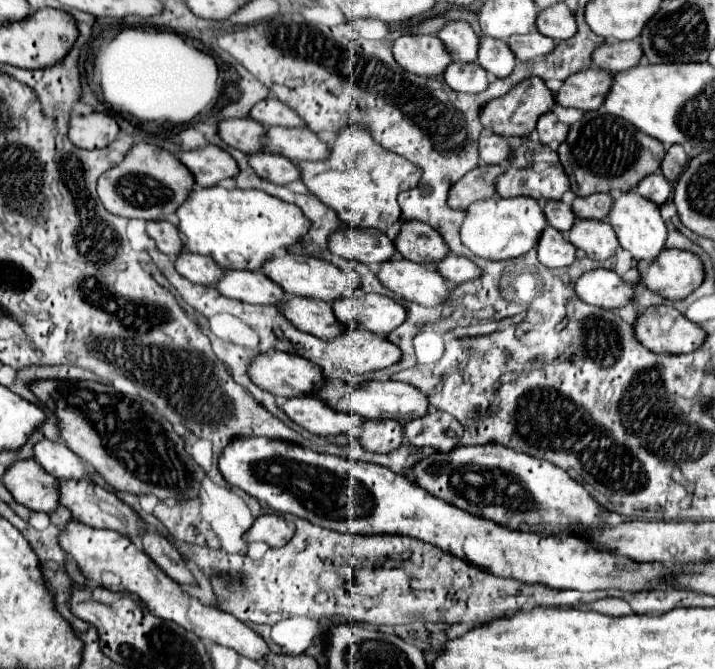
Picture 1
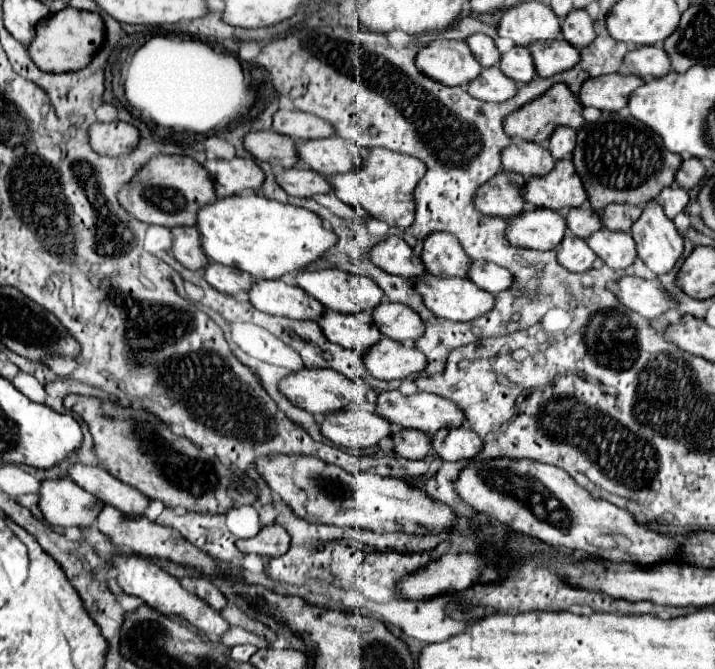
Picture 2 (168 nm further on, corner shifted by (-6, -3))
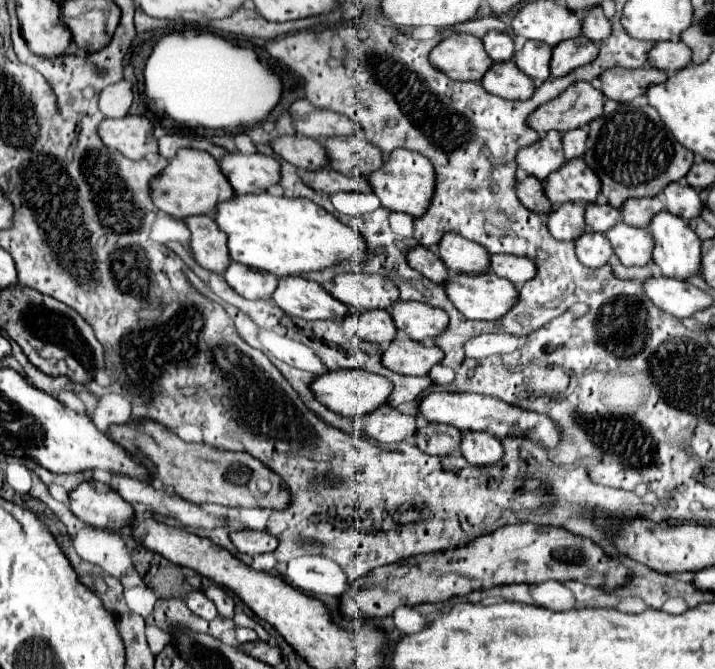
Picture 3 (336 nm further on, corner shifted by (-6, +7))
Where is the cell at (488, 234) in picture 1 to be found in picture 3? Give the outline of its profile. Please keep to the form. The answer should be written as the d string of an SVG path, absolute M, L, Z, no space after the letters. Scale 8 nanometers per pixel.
M567 202L561 204L559 210L551 210L547 214L547 230L557 240L575 240L585 230L583 220L583 204Z

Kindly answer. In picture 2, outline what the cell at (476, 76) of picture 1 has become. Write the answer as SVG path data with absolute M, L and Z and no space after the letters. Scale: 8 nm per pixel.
M493 66L493 68L483 68L481 76L469 84L467 92L473 98L485 102L505 102L517 94L517 82L513 82L497 66Z

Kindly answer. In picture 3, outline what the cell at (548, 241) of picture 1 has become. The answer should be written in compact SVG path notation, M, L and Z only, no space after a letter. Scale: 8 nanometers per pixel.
M585 230L577 240L575 240L575 254L583 266L589 268L599 268L607 264L607 260L613 256L611 244L605 240L603 234Z

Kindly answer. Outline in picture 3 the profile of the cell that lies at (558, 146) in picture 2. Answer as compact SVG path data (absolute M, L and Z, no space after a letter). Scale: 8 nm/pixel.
M575 128L569 132L561 134L561 142L563 142L563 152L565 158L579 158L585 152L585 140L587 140L587 130L585 128Z

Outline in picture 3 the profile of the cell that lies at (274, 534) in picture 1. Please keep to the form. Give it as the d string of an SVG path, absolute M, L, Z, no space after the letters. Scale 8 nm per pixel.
M243 530L243 532L231 532L231 542L235 544L235 548L243 554L255 556L255 554L263 554L263 552L273 552L279 544L277 536L267 532L267 530Z

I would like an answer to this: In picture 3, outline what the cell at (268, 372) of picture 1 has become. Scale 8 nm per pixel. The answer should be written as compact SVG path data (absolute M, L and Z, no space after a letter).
M331 370L331 372L317 376L311 382L311 390L323 406L327 406L329 410L333 410L341 416L349 416L349 418L365 416L367 412L385 404L391 388L393 386L387 378L373 374L373 372L367 372L367 370Z

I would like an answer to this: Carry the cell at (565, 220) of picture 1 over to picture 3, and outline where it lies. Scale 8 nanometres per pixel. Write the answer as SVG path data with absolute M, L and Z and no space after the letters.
M591 202L585 206L585 222L587 222L587 228L593 232L605 232L613 224L617 224L619 220L621 220L619 210L611 208L609 204Z

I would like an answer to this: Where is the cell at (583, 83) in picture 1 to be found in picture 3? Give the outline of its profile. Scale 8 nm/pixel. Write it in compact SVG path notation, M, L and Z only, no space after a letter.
M611 68L599 76L603 96L621 104L633 102L633 98L641 96L647 90L647 84L659 84L665 78L667 74L655 68Z

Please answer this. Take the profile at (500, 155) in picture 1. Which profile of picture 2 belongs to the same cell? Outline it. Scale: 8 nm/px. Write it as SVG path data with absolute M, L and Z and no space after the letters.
M513 140L501 152L501 158L505 172L517 172L521 176L543 176L555 166L555 160L547 148L527 140Z

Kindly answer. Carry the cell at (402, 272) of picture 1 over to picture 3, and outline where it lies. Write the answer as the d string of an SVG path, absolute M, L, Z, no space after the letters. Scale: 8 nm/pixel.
M483 272L483 274L473 274L473 276L471 274L449 274L443 288L445 288L447 298L453 302L453 306L469 320L497 320L499 316L509 312L517 296L515 284L495 276L493 272Z

